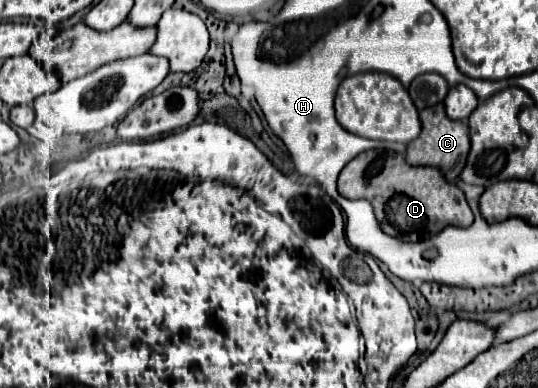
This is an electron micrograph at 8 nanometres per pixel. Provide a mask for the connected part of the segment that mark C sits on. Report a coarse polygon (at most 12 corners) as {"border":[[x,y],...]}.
{"border":[[445,106],[419,112],[407,162],[455,182],[469,154],[469,126]]}

